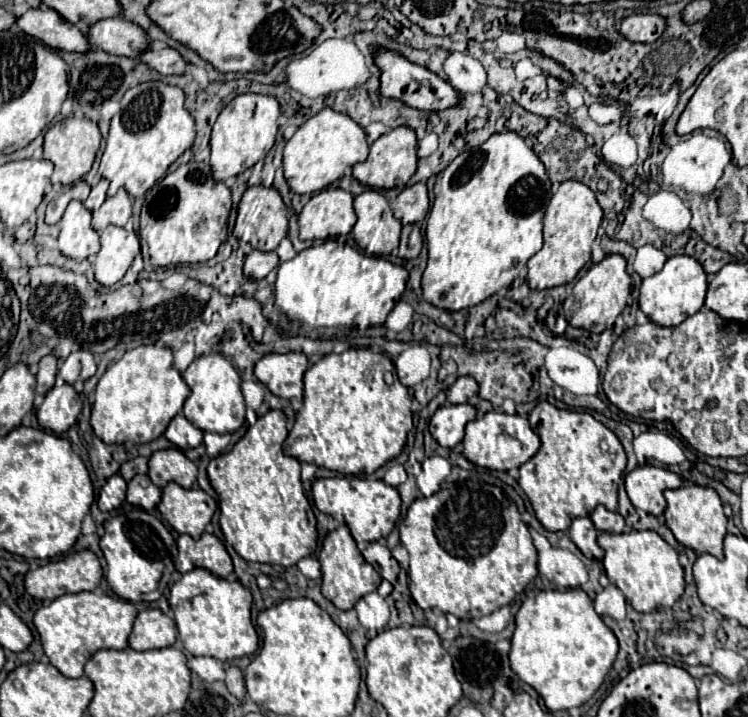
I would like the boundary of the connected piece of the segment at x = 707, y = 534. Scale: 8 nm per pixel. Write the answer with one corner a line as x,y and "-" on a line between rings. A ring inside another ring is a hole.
683,486
677,490
667,490
665,492
667,508
665,508
665,520
667,528
673,532
675,540
683,544
685,548
695,550
697,554
713,554
715,558
723,558
723,538
725,538
725,526
727,526
727,516
723,514
723,504
713,488
707,486

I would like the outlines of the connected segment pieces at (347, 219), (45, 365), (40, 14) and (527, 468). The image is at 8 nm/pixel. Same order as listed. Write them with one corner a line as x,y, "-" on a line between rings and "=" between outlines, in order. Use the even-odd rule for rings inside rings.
325,188
311,196
297,216
301,240
345,236
355,226
353,196
341,188
=
45,356
39,362
39,372
37,372
37,394
45,396
53,384
55,384
55,374
57,374
57,358
55,356
=
51,8
27,10
23,16
19,16
17,26
25,34
39,38
53,50
87,52
91,48
87,34
83,34
77,26
67,22
=
539,402
529,414
529,422
533,432
541,438
541,448
519,468
519,486
543,528
547,532
567,530
573,518
589,516
597,504
615,512
617,488
627,464
619,438
593,416
559,410
549,402

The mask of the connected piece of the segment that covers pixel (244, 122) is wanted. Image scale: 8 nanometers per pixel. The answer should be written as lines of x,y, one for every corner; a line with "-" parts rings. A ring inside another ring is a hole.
241,94
235,96
219,114
211,132
211,172
215,180
225,182
257,164
273,148
277,136
279,102
273,96

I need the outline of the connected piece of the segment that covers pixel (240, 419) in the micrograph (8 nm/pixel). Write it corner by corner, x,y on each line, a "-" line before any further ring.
223,354
199,356
183,372
183,380
191,388
191,396
183,406
183,414
199,430
215,434
227,434
227,432
231,434
245,424
245,400
241,394
241,378
237,370
231,366
229,358
225,358

